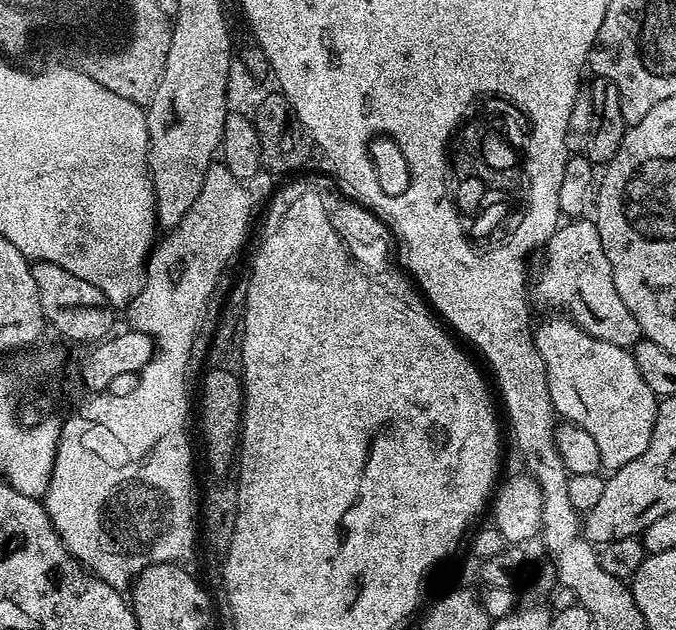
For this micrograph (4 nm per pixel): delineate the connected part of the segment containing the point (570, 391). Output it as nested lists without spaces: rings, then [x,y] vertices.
[[[560,314],[542,321],[534,335],[546,366],[552,407],[560,414],[568,412],[567,419],[594,438],[598,454],[602,454],[601,469],[615,470],[634,462],[650,446],[658,397],[638,374],[631,351],[586,334],[571,318]]]

